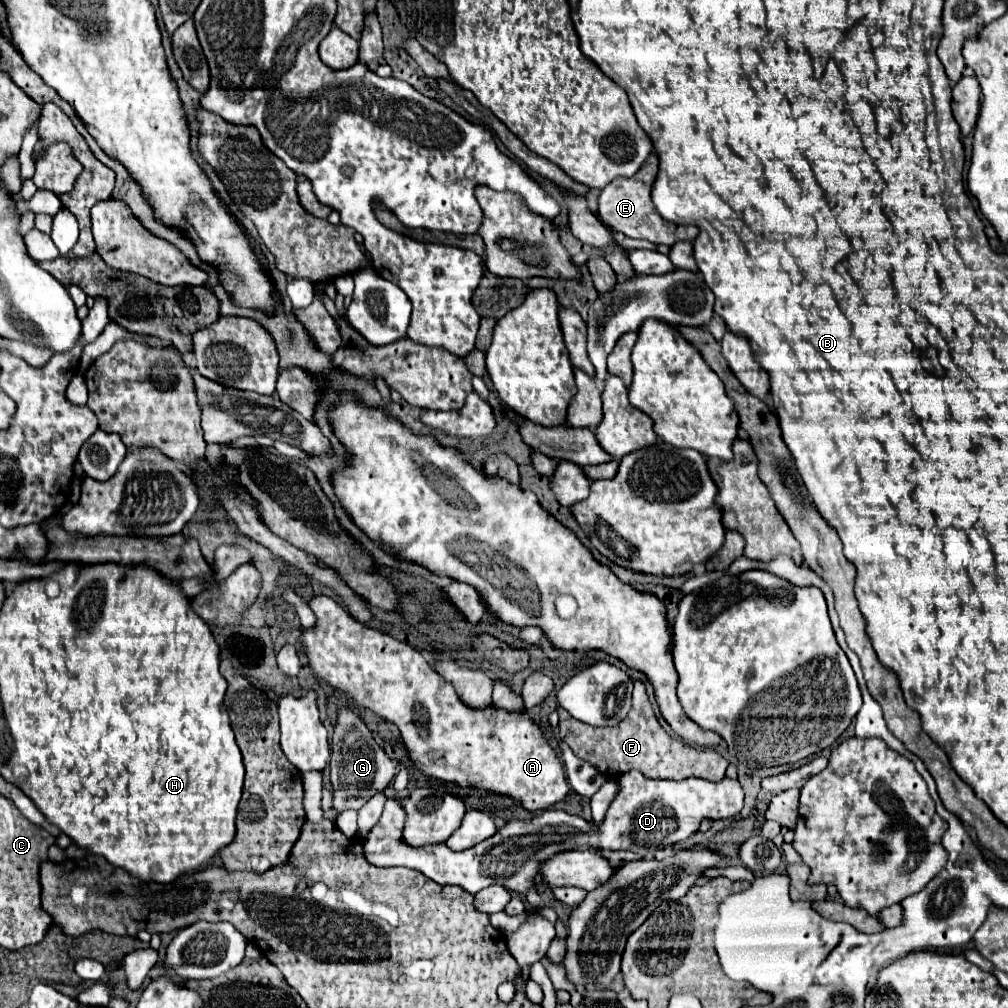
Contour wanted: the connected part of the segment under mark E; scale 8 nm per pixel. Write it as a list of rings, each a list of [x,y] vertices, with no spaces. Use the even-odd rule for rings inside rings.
[[[652,152],[648,156],[648,160],[644,162],[644,166],[636,172],[636,176],[632,178],[616,178],[612,180],[598,196],[598,214],[600,214],[600,220],[616,230],[616,232],[622,232],[630,238],[644,238],[652,244],[664,244],[664,246],[672,246],[676,244],[678,240],[694,240],[698,236],[698,228],[694,224],[690,226],[682,226],[682,224],[672,224],[668,220],[664,220],[652,200],[650,200],[650,190],[652,190],[652,184],[656,180],[656,174],[658,174],[658,154]]]

